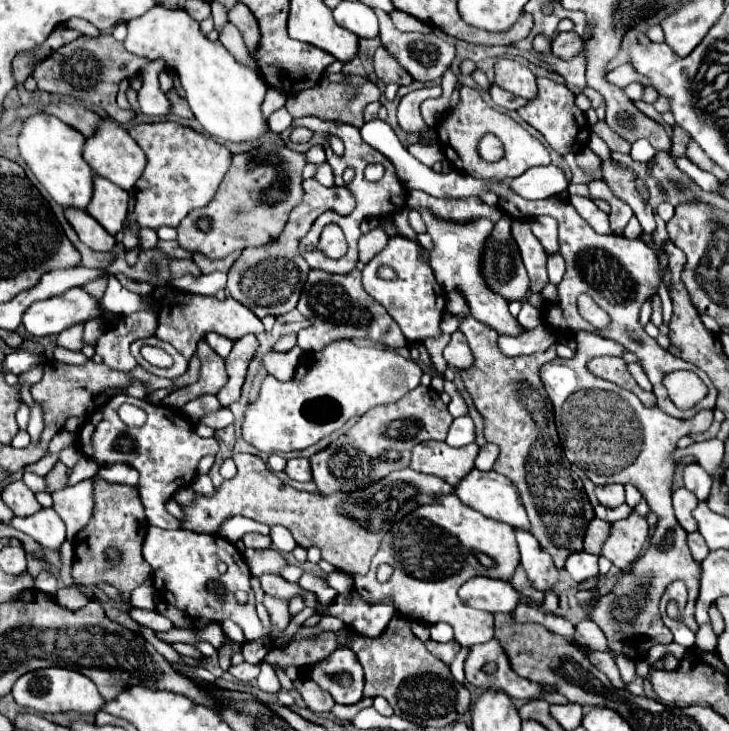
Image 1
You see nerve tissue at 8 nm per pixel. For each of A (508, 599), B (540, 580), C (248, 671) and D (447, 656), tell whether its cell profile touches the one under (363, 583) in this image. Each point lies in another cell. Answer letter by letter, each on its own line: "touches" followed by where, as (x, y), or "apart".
A: touches (473, 606)
B: touches (517, 547)
C: apart
D: touches (457, 642)

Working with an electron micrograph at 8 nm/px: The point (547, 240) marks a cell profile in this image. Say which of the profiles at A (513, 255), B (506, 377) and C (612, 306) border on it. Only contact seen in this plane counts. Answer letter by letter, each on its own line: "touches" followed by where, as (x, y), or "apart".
A: apart
B: apart
C: touches (557, 226)

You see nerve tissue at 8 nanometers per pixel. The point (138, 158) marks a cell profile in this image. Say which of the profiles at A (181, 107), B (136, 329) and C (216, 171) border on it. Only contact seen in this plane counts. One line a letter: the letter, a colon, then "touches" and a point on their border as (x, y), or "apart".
A: apart
B: apart
C: touches (144, 154)

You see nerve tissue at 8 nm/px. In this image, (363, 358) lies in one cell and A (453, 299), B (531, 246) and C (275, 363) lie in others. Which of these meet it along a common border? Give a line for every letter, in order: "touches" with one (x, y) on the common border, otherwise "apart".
A: apart
B: apart
C: touches (291, 376)

